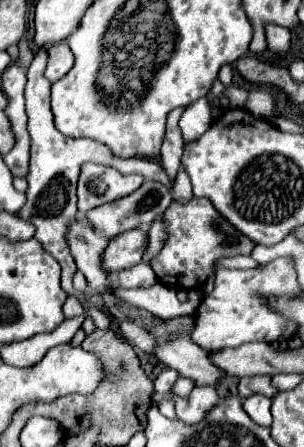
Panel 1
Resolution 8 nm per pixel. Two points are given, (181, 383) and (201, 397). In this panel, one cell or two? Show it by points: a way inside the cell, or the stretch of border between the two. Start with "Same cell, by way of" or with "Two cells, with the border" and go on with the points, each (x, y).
Two cells, with the border (173, 391), (173, 393), (176, 396), (179, 396), (183, 399), (188, 399), (189, 393), (192, 393), (192, 390), (195, 388), (195, 385)

